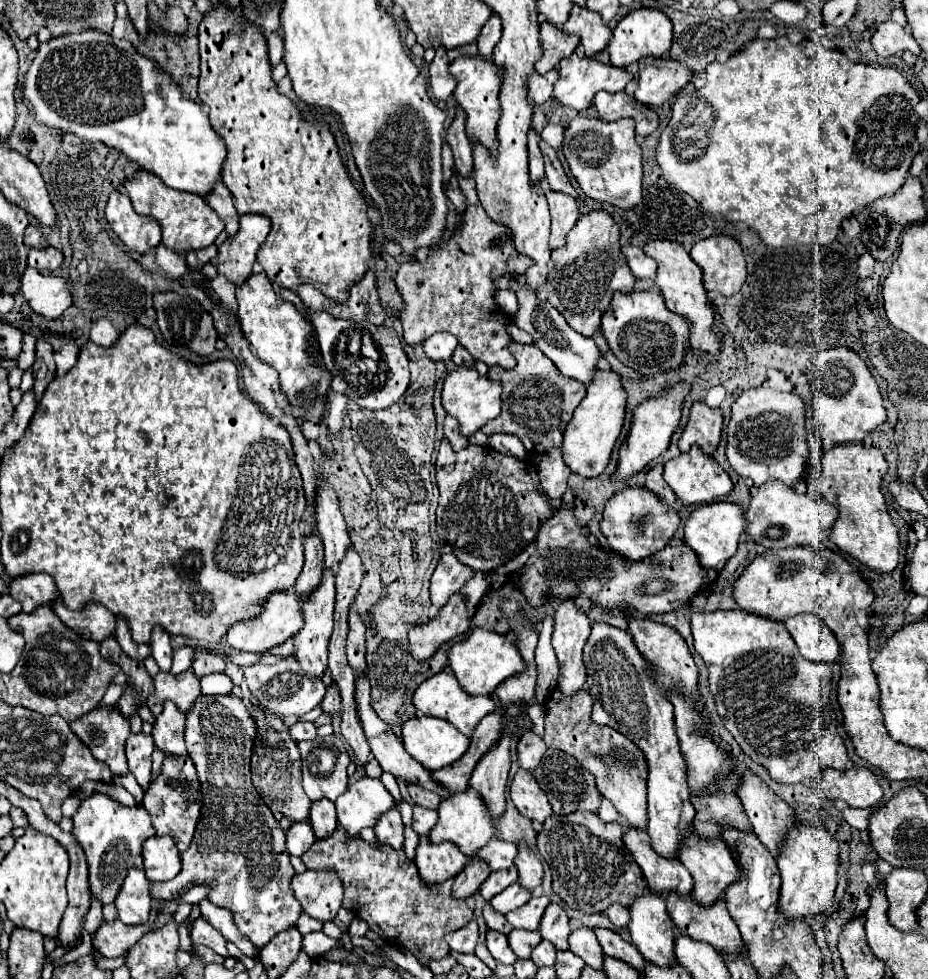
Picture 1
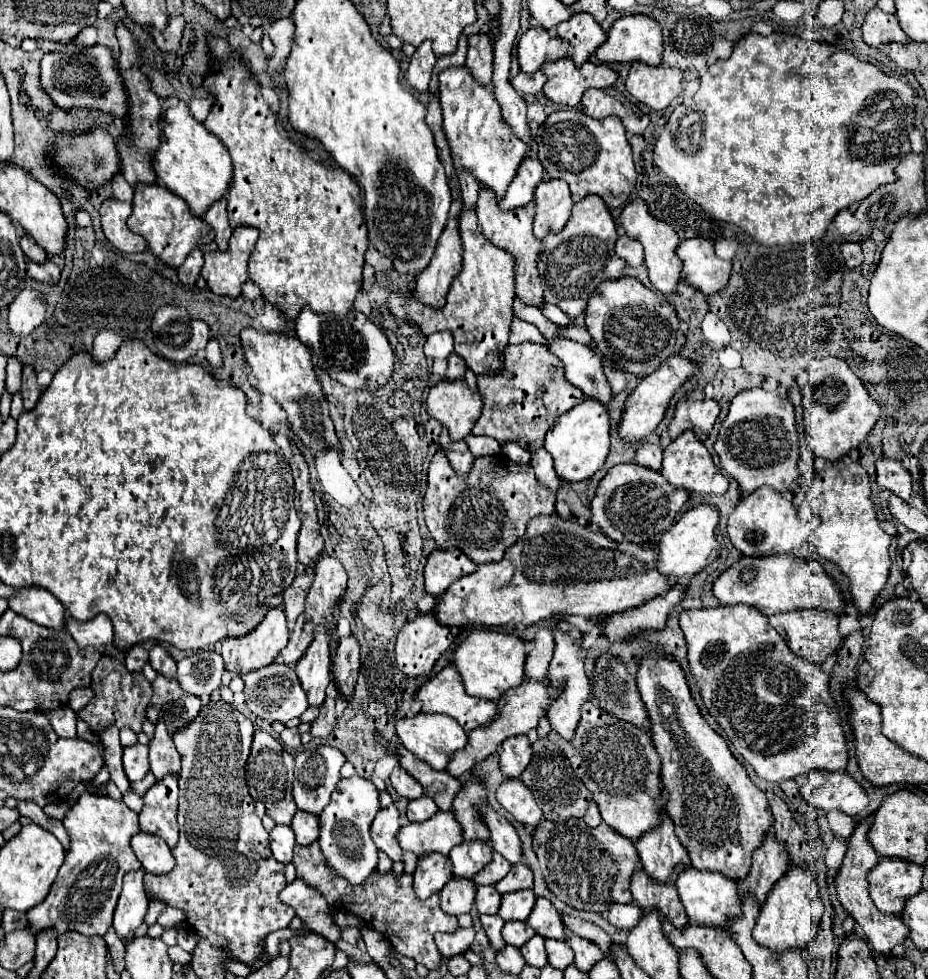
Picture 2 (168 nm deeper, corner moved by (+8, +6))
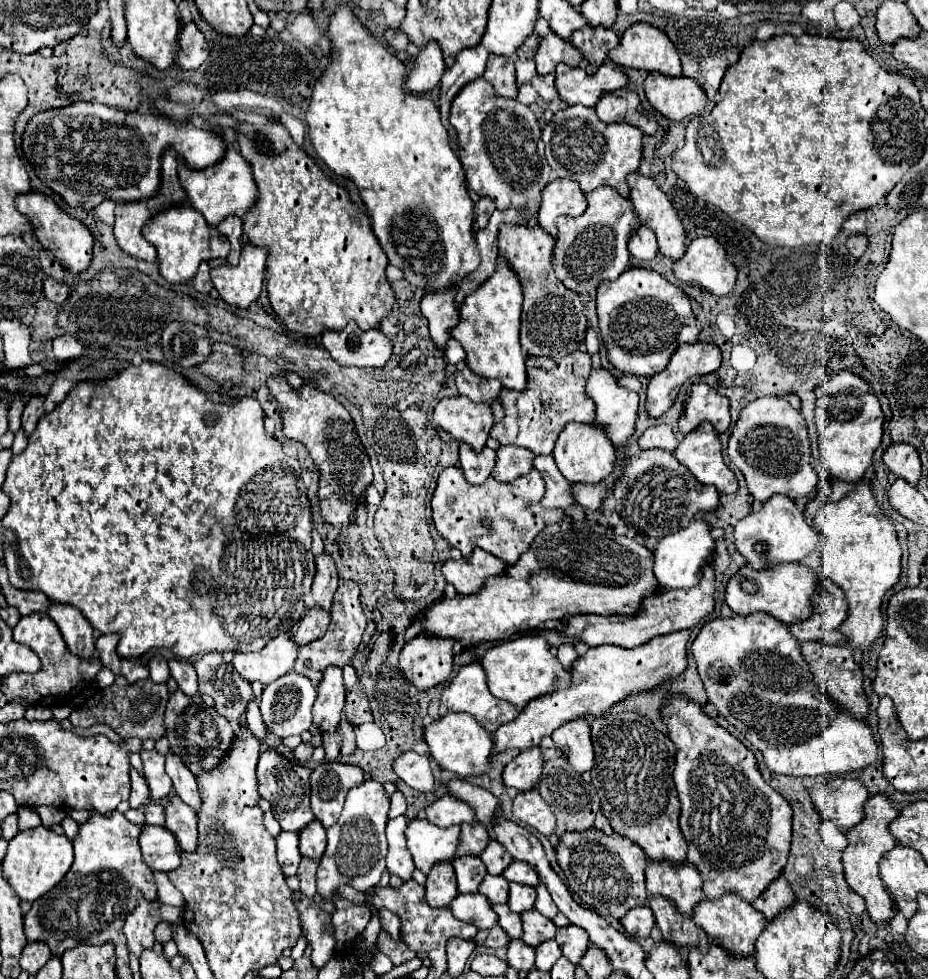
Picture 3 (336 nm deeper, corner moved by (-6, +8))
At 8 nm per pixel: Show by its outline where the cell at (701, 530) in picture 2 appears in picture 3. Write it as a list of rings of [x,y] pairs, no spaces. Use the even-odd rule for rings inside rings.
[[[693,520],[687,528],[661,538],[653,552],[653,574],[659,582],[659,588],[677,590],[677,588],[697,586],[701,580],[703,566],[707,566],[713,558],[713,550],[715,550],[715,540],[711,538],[711,528],[701,520]]]

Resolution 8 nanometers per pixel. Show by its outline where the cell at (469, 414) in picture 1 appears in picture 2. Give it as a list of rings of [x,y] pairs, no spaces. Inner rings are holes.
[[[441,380],[429,390],[429,396],[427,396],[427,412],[449,428],[451,440],[463,440],[467,434],[471,434],[473,424],[479,420],[481,406],[483,406],[481,394],[477,390],[471,390],[467,386],[467,382],[445,382],[445,380]]]

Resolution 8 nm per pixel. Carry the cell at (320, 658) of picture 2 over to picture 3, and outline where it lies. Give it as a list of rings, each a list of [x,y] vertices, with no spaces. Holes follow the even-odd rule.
[[[329,666],[325,670],[323,682],[317,686],[317,700],[313,706],[313,724],[325,734],[335,734],[341,722],[343,706],[345,706],[343,670]]]

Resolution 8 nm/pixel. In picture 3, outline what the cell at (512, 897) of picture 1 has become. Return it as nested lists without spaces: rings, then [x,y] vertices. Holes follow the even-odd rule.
[[[513,860],[513,862],[503,870],[503,876],[505,876],[509,882],[519,882],[519,884],[527,884],[527,886],[537,886],[537,884],[539,884],[537,872],[535,872],[529,864],[523,864],[523,862],[517,862],[517,860]]]

